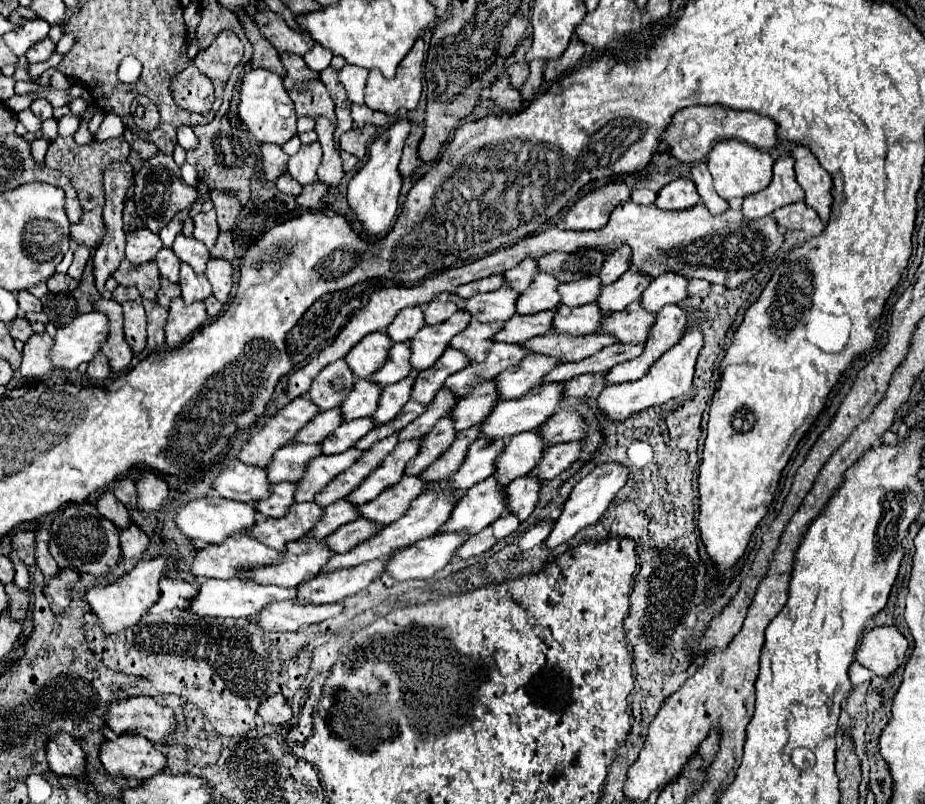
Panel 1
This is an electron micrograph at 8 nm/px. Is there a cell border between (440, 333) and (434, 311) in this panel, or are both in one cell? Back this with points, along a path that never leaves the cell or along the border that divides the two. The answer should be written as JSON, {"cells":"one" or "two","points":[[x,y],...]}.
{"cells":"two","points":[[425,325],[434,326],[435,324],[442,324],[460,310]]}

